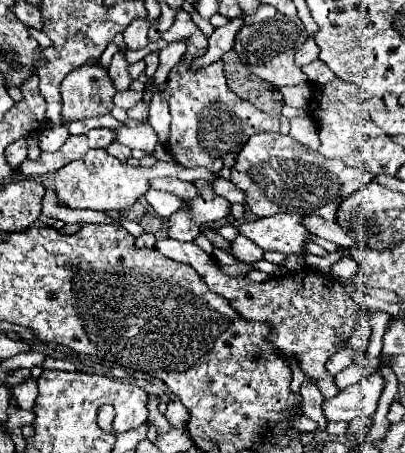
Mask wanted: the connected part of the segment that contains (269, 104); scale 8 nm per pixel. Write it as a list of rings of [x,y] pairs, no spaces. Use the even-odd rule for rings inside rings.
[[[227,51],[223,55],[223,63],[225,63],[225,77],[227,77],[227,85],[229,89],[253,103],[257,109],[273,115],[273,117],[281,117],[281,107],[283,107],[283,97],[279,93],[279,89],[271,87],[269,83],[261,81],[259,77],[255,77],[235,55],[235,51]]]

